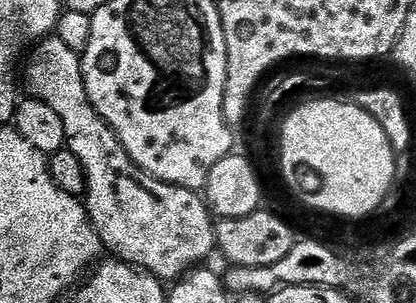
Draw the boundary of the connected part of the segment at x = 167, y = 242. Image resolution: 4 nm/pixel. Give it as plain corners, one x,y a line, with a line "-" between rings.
55,36
41,39
32,47
28,55
29,63
23,66
23,86
28,97
38,98
47,108
51,108
63,120
63,132
67,149
75,152
83,164
83,172
87,176
87,188
83,195
85,211
89,214
91,224
101,237
101,245
109,250
114,259
127,262
148,274
154,274
162,283
173,284
184,279
190,270
200,267
209,253
214,253
217,245
215,218
206,199
198,191
179,188
167,184
158,178
152,178
133,163
131,156
117,139
117,134
95,112
91,100
87,96
87,88
83,80
81,55
76,54
63,40

